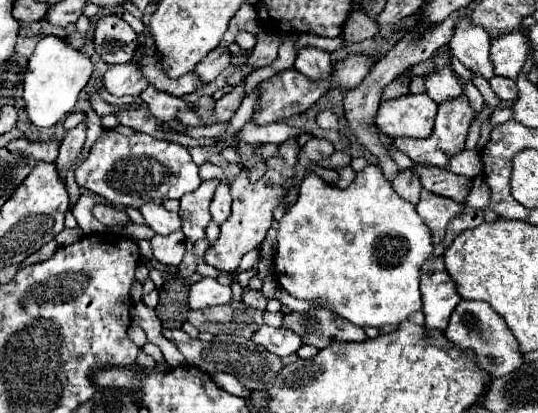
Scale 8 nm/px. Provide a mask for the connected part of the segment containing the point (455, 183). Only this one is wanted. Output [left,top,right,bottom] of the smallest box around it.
[418,166,472,202]

